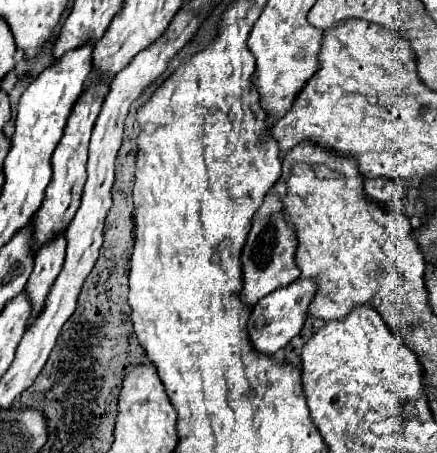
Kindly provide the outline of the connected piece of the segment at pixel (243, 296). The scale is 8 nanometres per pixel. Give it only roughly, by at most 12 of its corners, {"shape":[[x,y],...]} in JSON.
{"shape":[[282,212],[252,224],[240,300],[298,280],[296,238]]}

